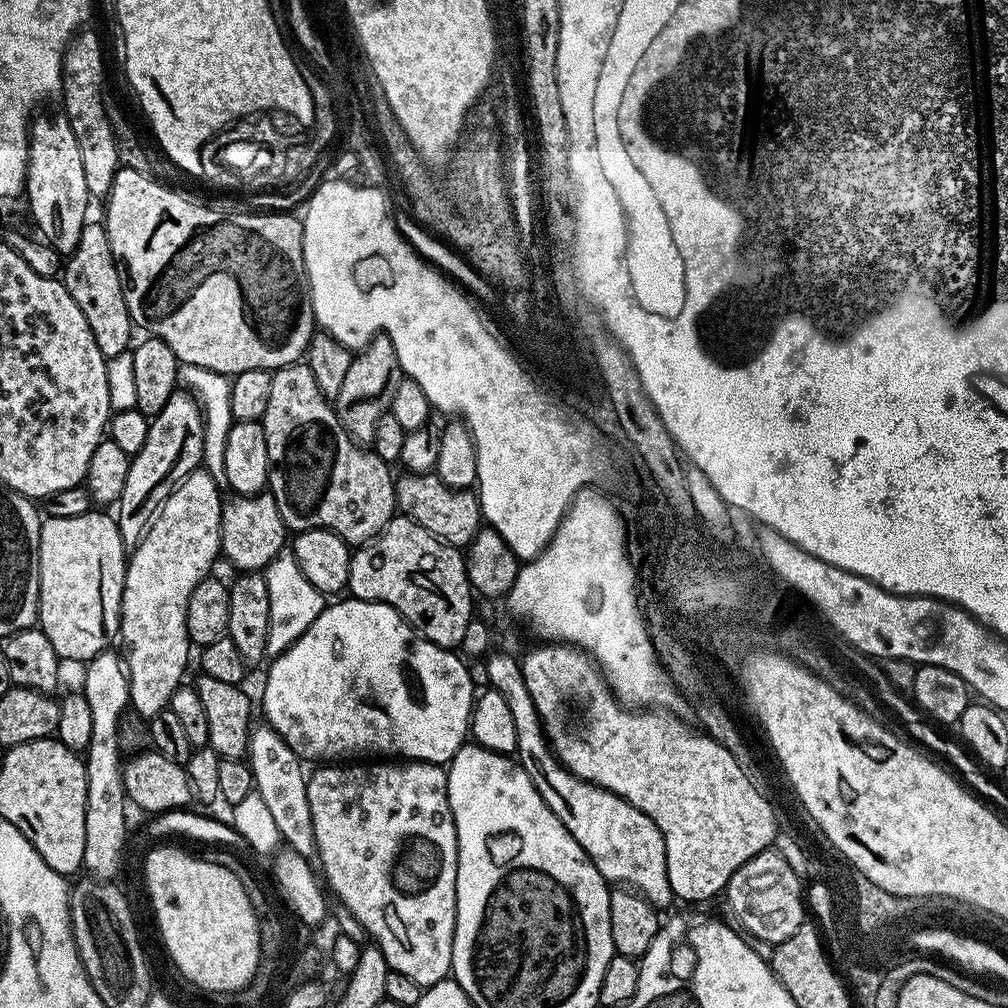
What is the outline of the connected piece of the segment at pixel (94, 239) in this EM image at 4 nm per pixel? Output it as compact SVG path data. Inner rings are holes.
M85 223L82 238L78 238L78 246L72 251L71 256L67 257L65 264L68 265L64 268L62 283L66 286L70 298L78 302L78 310L82 310L86 326L90 326L90 334L94 334L98 350L102 350L102 354L107 358L129 351L133 343L134 325L126 306L122 273L110 250L108 232L103 223L92 223Z

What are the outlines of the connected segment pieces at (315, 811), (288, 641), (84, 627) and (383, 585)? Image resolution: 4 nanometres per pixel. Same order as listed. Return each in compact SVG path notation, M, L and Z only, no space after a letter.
M405 760L399 762L348 762L345 768L336 768L340 766L320 766L316 773L308 776L308 789L306 790L306 798L310 802L310 818L312 819L312 830L314 832L314 842L316 843L315 859L320 860L318 863L319 871L322 873L323 883L326 885L327 891L333 897L344 903L344 908L369 932L371 943L377 944L382 950L382 954L386 958L389 969L398 974L406 974L406 978L414 978L414 982L420 984L421 989L427 990L438 981L445 979L452 971L452 943L454 942L454 930L456 929L456 879L458 878L458 842L456 841L456 827L454 826L454 818L450 810L450 802L448 801L448 773L439 764L427 764L425 760Z
M288 546L268 563L264 577L266 590L270 590L270 626L266 638L266 650L269 657L275 658L285 652L308 629L310 622L314 622L318 614L322 614L322 610L326 607L326 596L314 586L310 586L310 582L306 582L306 574L302 574L292 549Z
M100 510L86 511L78 518L48 516L40 526L38 624L64 662L93 660L120 630L126 549L115 519L96 511Z
M403 514L393 515L384 529L374 539L361 544L352 552L347 591L358 600L373 600L388 604L407 624L411 624L425 640L434 642L439 648L456 650L462 638L466 638L466 626L474 619L472 584L468 581L466 556L461 549L443 544L437 536L430 534L418 522Z

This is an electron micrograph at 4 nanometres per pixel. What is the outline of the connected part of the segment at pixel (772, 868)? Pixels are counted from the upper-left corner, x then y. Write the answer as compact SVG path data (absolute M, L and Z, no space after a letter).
M769 850L750 858L750 862L746 862L732 875L726 897L733 914L740 919L739 927L744 932L749 937L757 936L765 940L768 946L775 946L790 938L790 934L797 932L800 925L805 923L806 892L802 886L800 889L800 884L802 877L794 874L782 854Z

